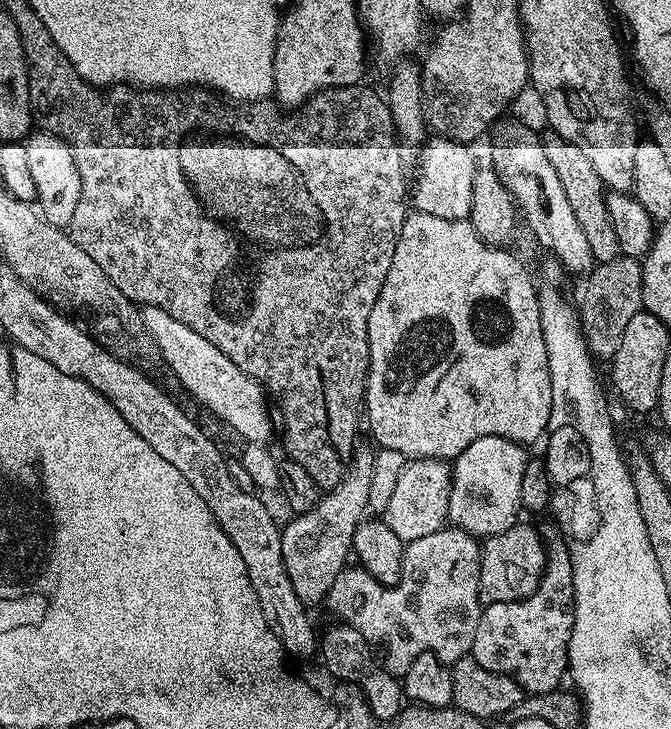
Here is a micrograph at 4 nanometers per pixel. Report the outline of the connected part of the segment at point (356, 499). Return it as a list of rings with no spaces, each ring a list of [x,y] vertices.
[[[357,447],[352,453],[352,465],[348,467],[344,480],[338,486],[327,489],[309,512],[293,515],[293,520],[283,525],[280,534],[282,560],[286,572],[290,574],[294,592],[306,606],[313,606],[319,600],[321,603],[327,597],[330,586],[334,586],[334,578],[338,578],[353,555],[354,530],[369,511],[370,477],[374,474],[375,457],[373,449]]]

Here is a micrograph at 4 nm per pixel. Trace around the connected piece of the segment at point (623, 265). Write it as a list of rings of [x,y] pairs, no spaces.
[[[619,256],[617,260],[611,260],[605,264],[596,264],[592,271],[587,273],[584,284],[584,293],[578,303],[578,319],[580,329],[584,333],[584,341],[588,344],[588,350],[597,361],[610,362],[614,354],[618,354],[618,345],[622,343],[622,334],[630,323],[634,314],[642,311],[642,263],[635,256]]]

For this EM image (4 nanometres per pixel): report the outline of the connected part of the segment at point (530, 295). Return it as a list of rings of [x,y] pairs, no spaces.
[[[409,211],[404,217],[402,234],[398,234],[398,246],[394,246],[394,258],[390,262],[390,274],[386,274],[386,282],[382,282],[382,290],[374,302],[374,310],[370,310],[368,319],[368,385],[364,388],[364,406],[363,411],[366,413],[366,428],[372,431],[372,436],[377,440],[377,445],[386,450],[398,450],[409,461],[414,460],[443,460],[445,462],[455,461],[456,457],[470,446],[478,438],[487,436],[501,436],[507,440],[513,440],[516,444],[531,446],[536,439],[543,437],[548,431],[550,422],[550,406],[552,405],[552,395],[550,394],[550,366],[548,365],[548,355],[546,354],[546,338],[542,338],[542,322],[540,321],[540,298],[538,295],[537,285],[532,285],[532,276],[524,269],[524,264],[516,256],[511,256],[510,251],[503,247],[492,247],[483,241],[475,233],[474,226],[467,220],[451,220],[450,218],[434,218],[434,214],[425,212]]]

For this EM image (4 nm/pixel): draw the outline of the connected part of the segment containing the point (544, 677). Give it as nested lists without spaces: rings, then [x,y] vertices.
[[[545,578],[541,580],[536,592],[526,599],[490,604],[481,611],[470,654],[478,662],[478,666],[486,666],[486,670],[514,678],[525,693],[552,692],[568,672],[568,647],[573,626],[574,590],[571,579],[552,581],[551,578]]]

